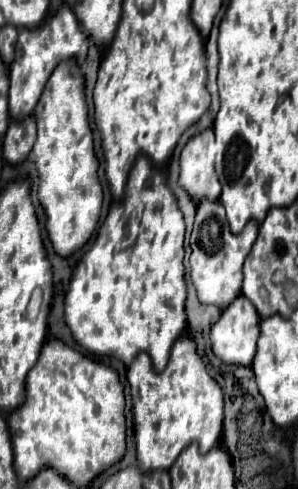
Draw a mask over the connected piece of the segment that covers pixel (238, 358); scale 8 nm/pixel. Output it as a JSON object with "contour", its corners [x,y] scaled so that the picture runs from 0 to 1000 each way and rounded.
{"contour":[[[799,605],[711,667],[711,716],[758,744],[839,748],[859,724],[866,683],[872,650],[859,630],[819,605]]]}

